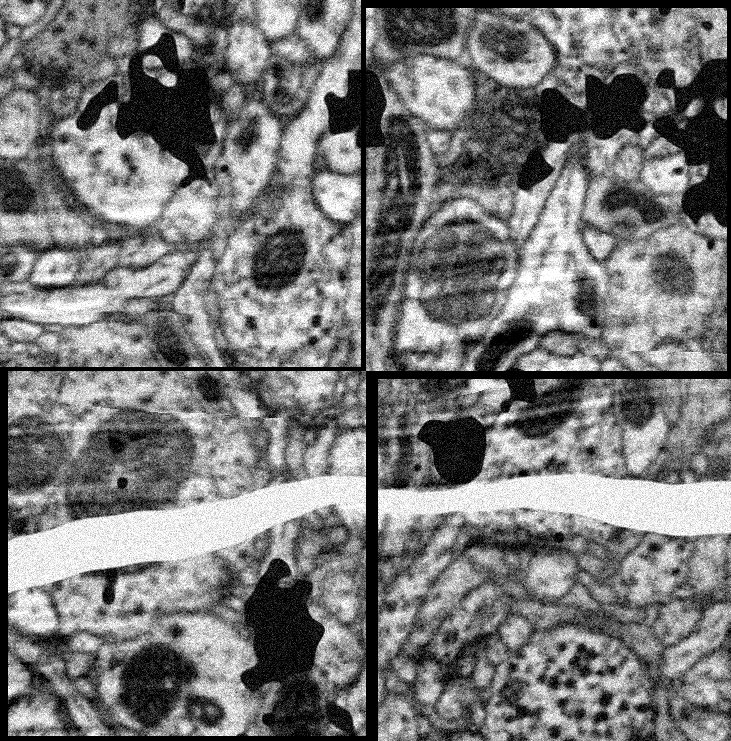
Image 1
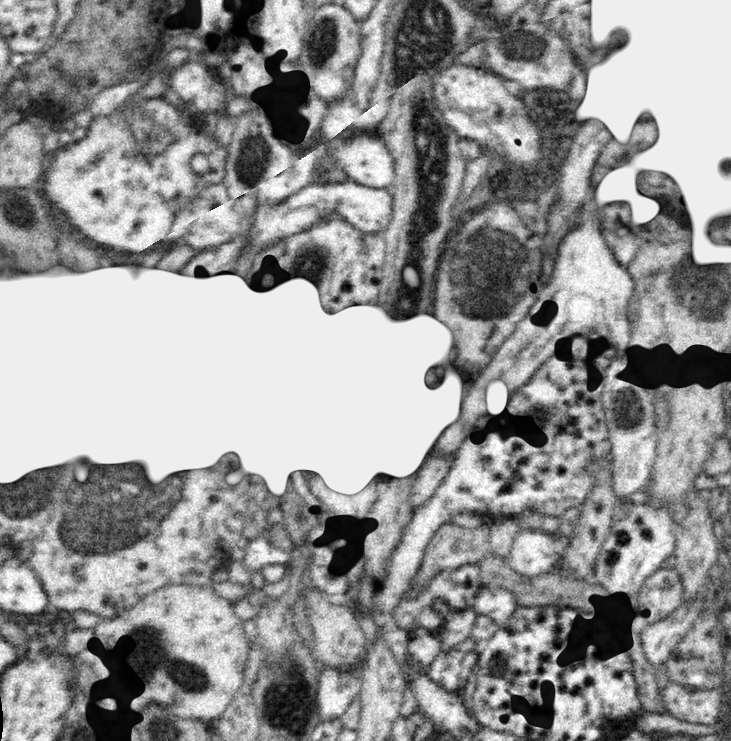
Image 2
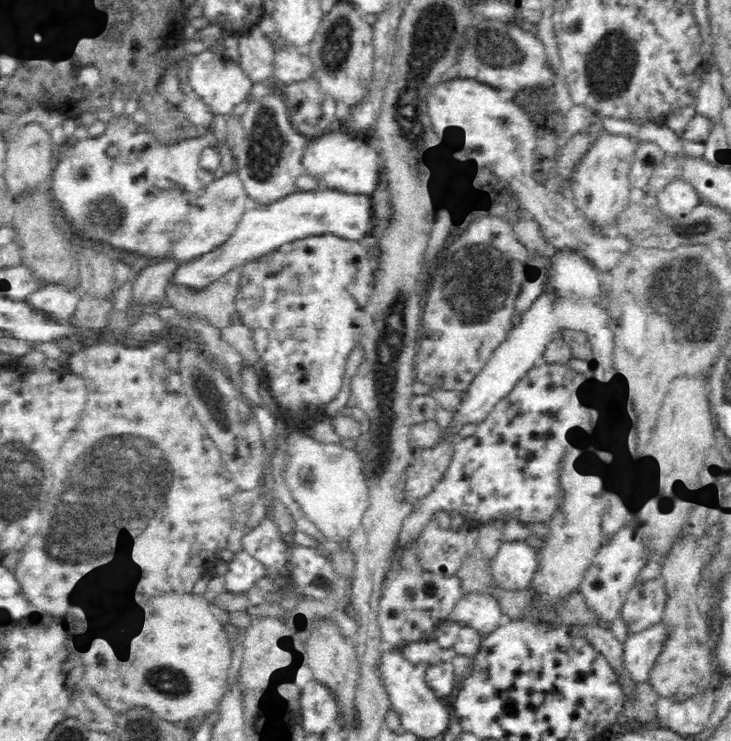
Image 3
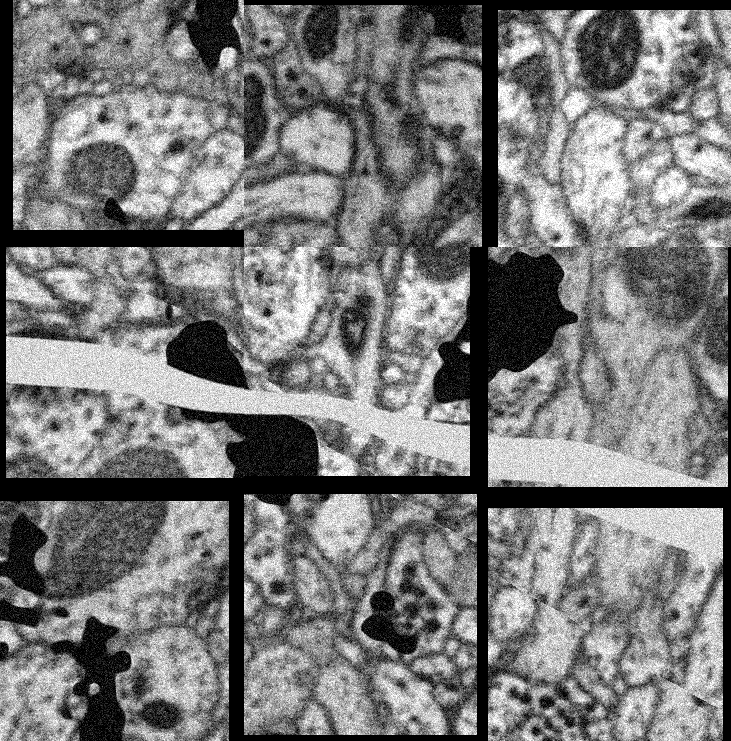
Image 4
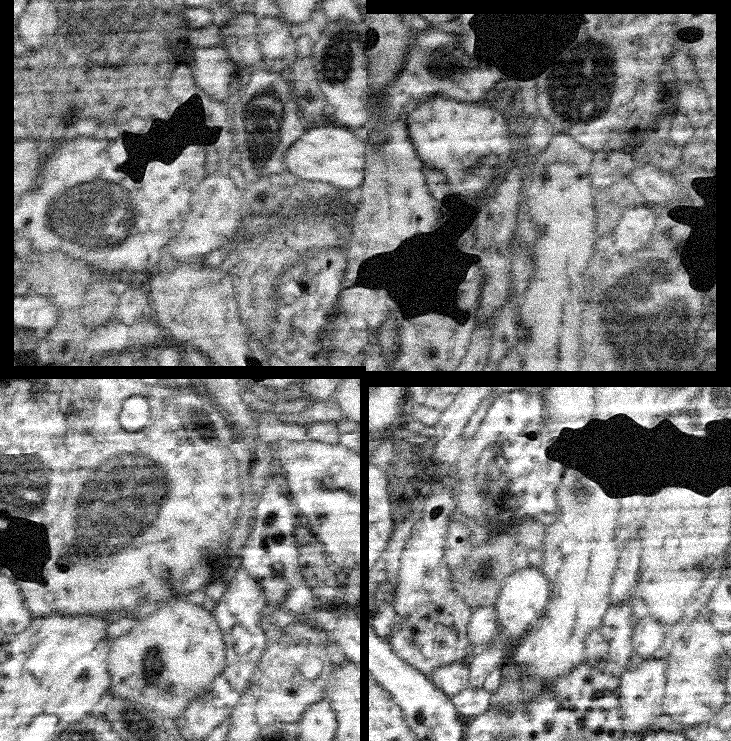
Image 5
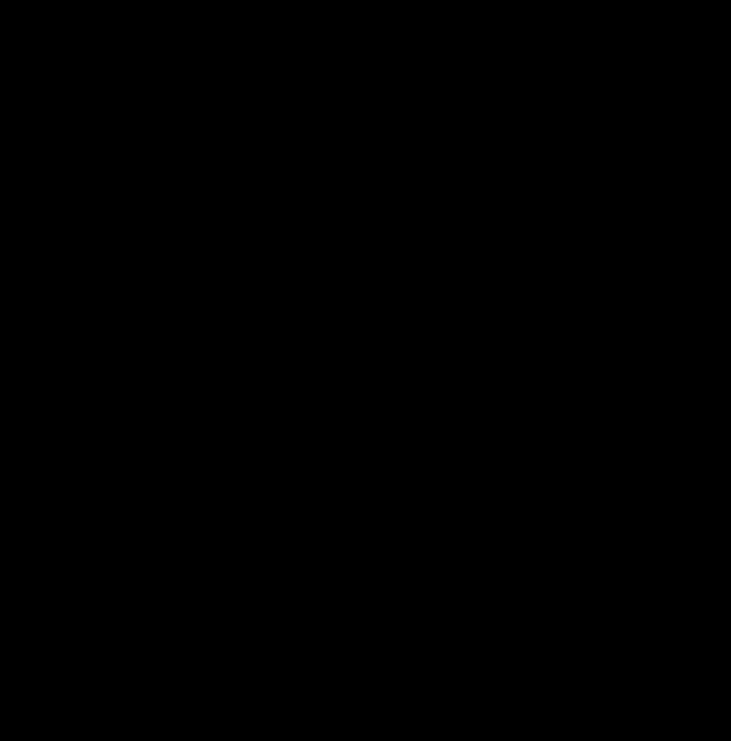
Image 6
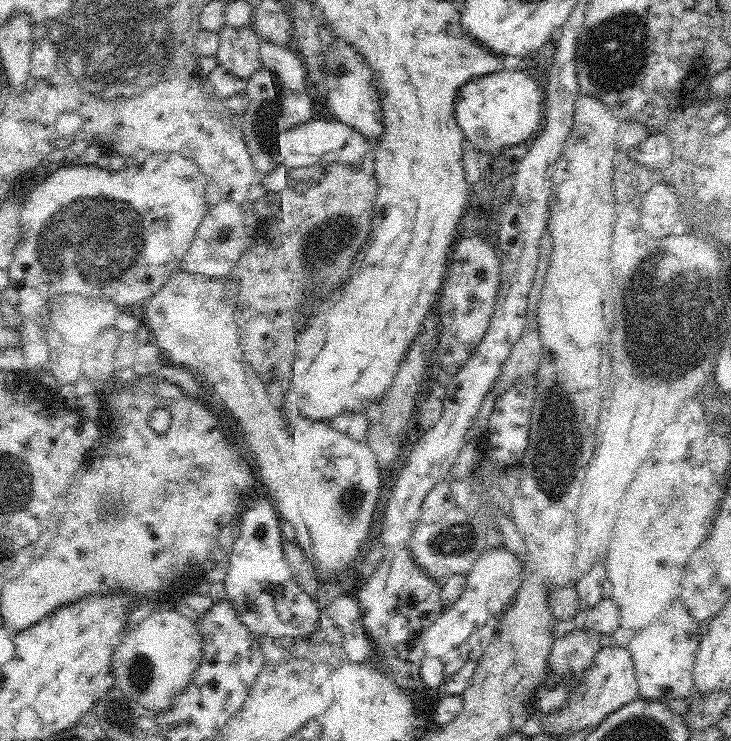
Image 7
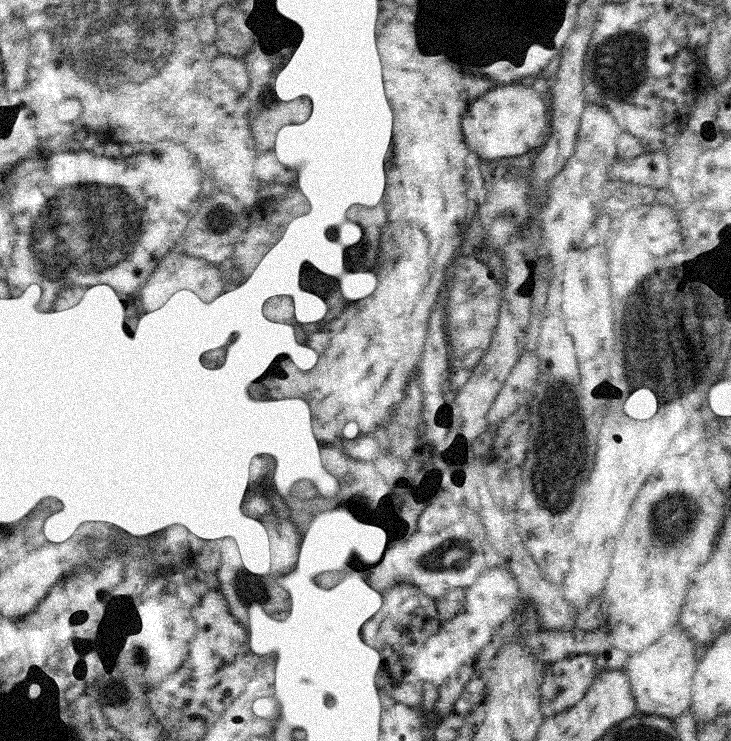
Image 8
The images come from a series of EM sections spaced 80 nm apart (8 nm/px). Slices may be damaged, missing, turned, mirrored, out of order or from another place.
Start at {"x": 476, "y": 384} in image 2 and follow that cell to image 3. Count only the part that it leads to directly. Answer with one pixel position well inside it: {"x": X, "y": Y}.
{"x": 576, "y": 299}

